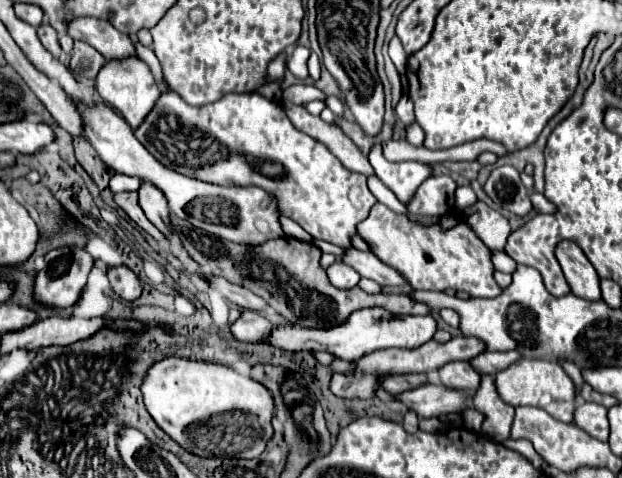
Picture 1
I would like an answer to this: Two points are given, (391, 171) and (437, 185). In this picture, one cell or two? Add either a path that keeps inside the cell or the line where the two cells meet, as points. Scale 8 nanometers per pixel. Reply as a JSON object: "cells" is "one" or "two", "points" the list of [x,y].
{"cells":"two","points":[[406,205],[413,199],[414,192],[417,191],[420,184],[432,175]]}

